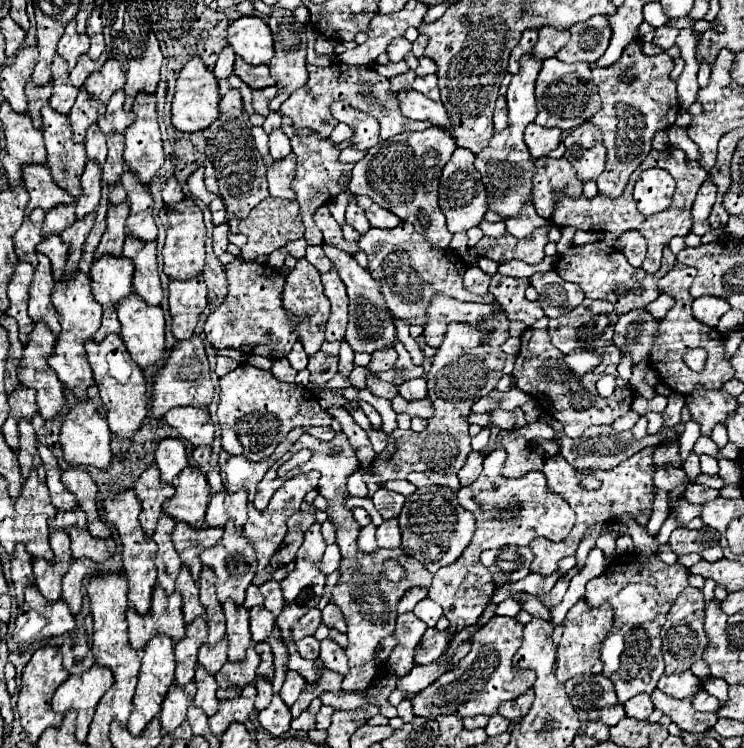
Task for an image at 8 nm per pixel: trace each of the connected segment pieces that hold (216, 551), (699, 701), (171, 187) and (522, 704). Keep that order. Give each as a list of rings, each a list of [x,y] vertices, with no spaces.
[[[225,524],[225,532],[223,532],[223,538],[217,546],[213,548],[207,548],[201,552],[201,562],[203,566],[211,568],[217,576],[215,580],[215,588],[217,588],[217,598],[219,602],[223,604],[225,600],[233,600],[237,606],[243,604],[245,600],[245,590],[247,586],[251,584],[255,572],[257,572],[257,560],[255,560],[255,550],[253,546],[249,546],[249,542],[245,540],[245,536],[241,532],[237,532],[233,528],[233,524]]]
[[[703,690],[703,692],[699,692],[699,694],[693,696],[693,708],[697,712],[715,712],[719,708],[719,702],[717,702],[715,696],[711,696],[711,694],[707,694]]]
[[[169,178],[167,184],[165,184],[165,188],[163,188],[163,202],[169,204],[169,206],[173,206],[173,204],[181,202],[183,198],[185,198],[185,194],[183,194],[179,182],[175,178]]]
[[[529,688],[525,694],[521,694],[521,696],[517,696],[515,700],[503,704],[503,706],[499,708],[499,714],[501,714],[503,718],[507,718],[509,722],[515,722],[515,720],[523,718],[523,716],[529,712],[531,704],[533,704],[533,696],[535,696],[535,692],[533,692],[533,688]]]

